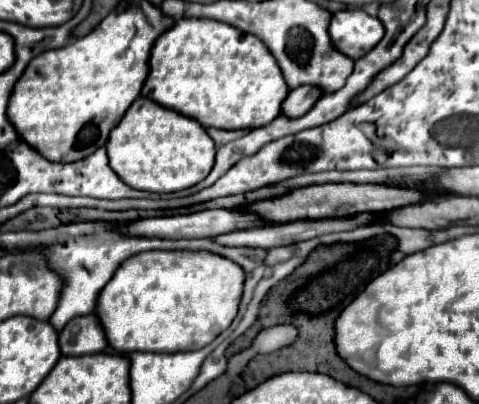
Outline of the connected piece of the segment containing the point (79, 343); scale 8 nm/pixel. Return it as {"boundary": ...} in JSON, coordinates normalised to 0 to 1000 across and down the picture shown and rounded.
{"boundary":[[[200,775],[154,785],[125,819],[129,879],[192,879],[225,859],[217,809]]]}

